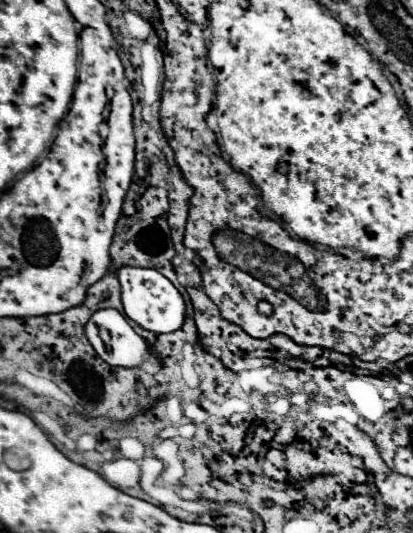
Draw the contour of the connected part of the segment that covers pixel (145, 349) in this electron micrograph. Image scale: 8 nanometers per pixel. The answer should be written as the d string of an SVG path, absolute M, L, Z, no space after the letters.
M101 309L91 315L91 319L85 325L85 333L95 347L97 355L107 361L113 367L143 367L143 365L157 365L161 367L163 361L159 353L153 349L149 341L145 341L141 335L135 333L135 329L129 325L129 321L113 309Z

